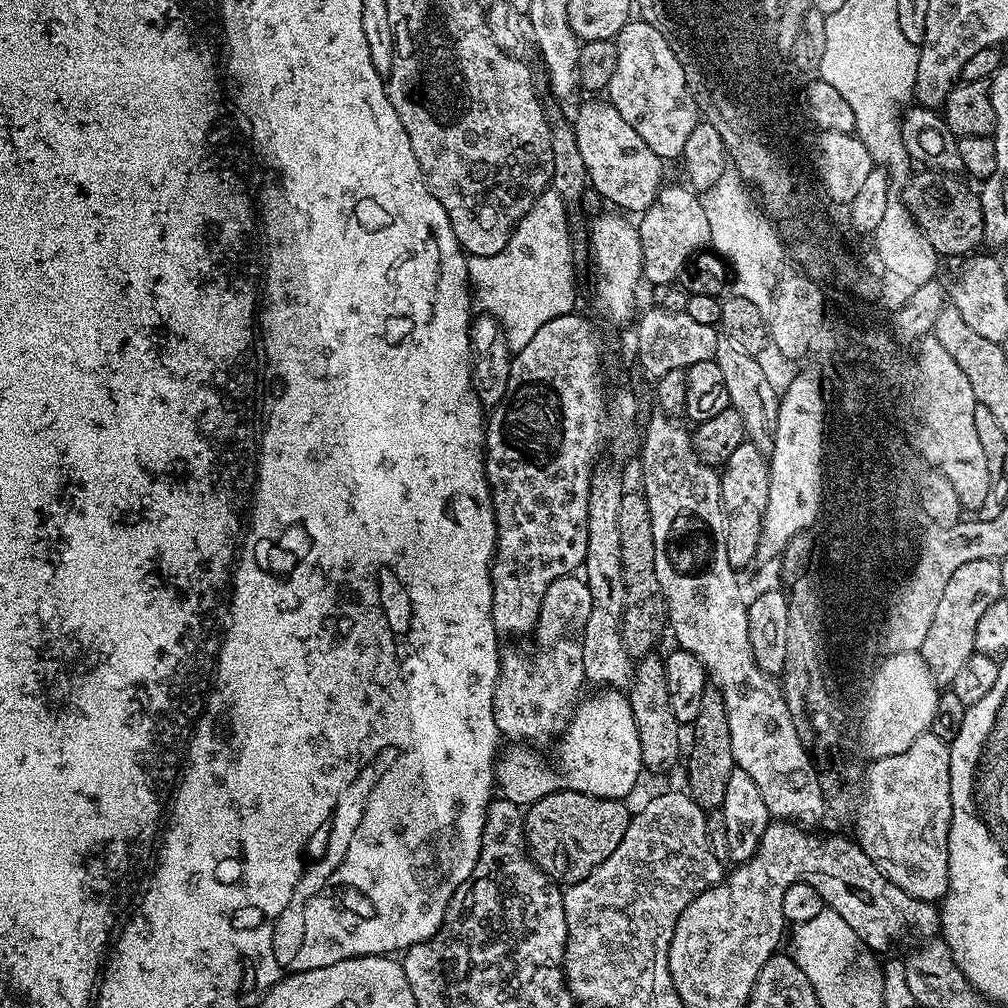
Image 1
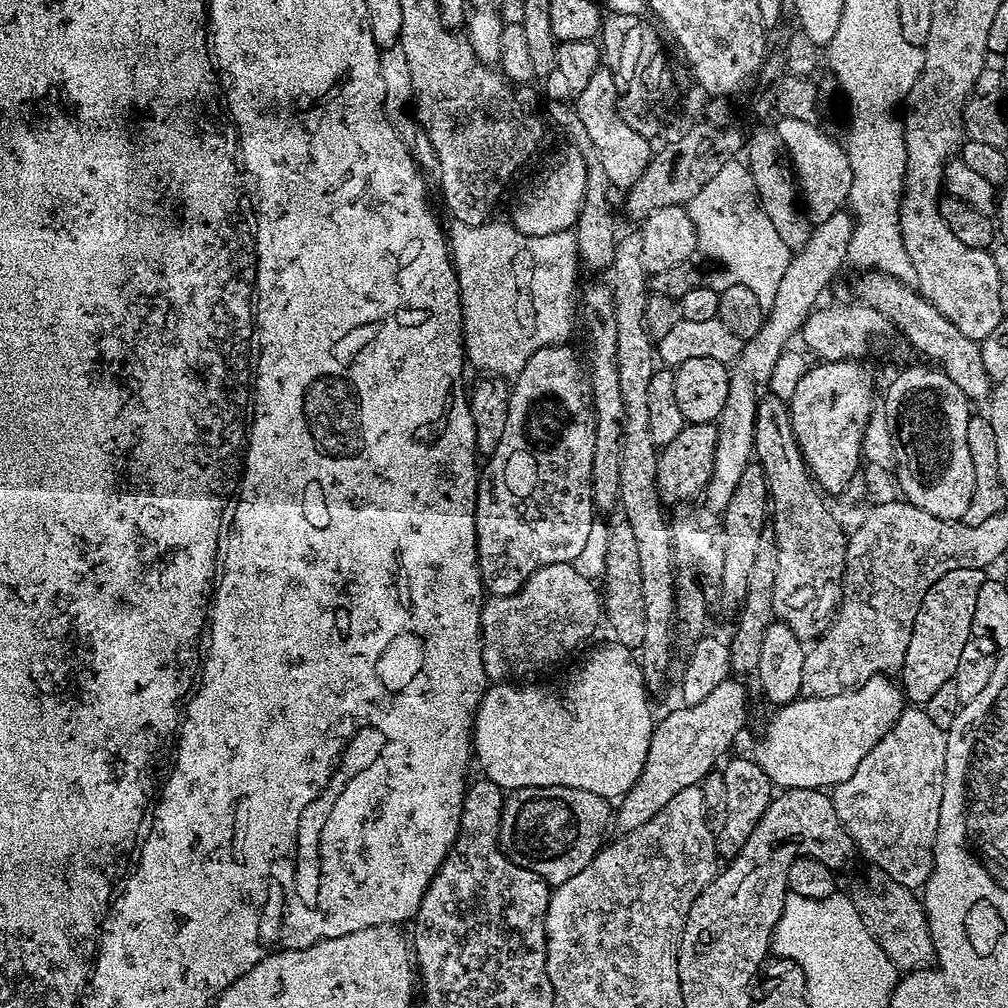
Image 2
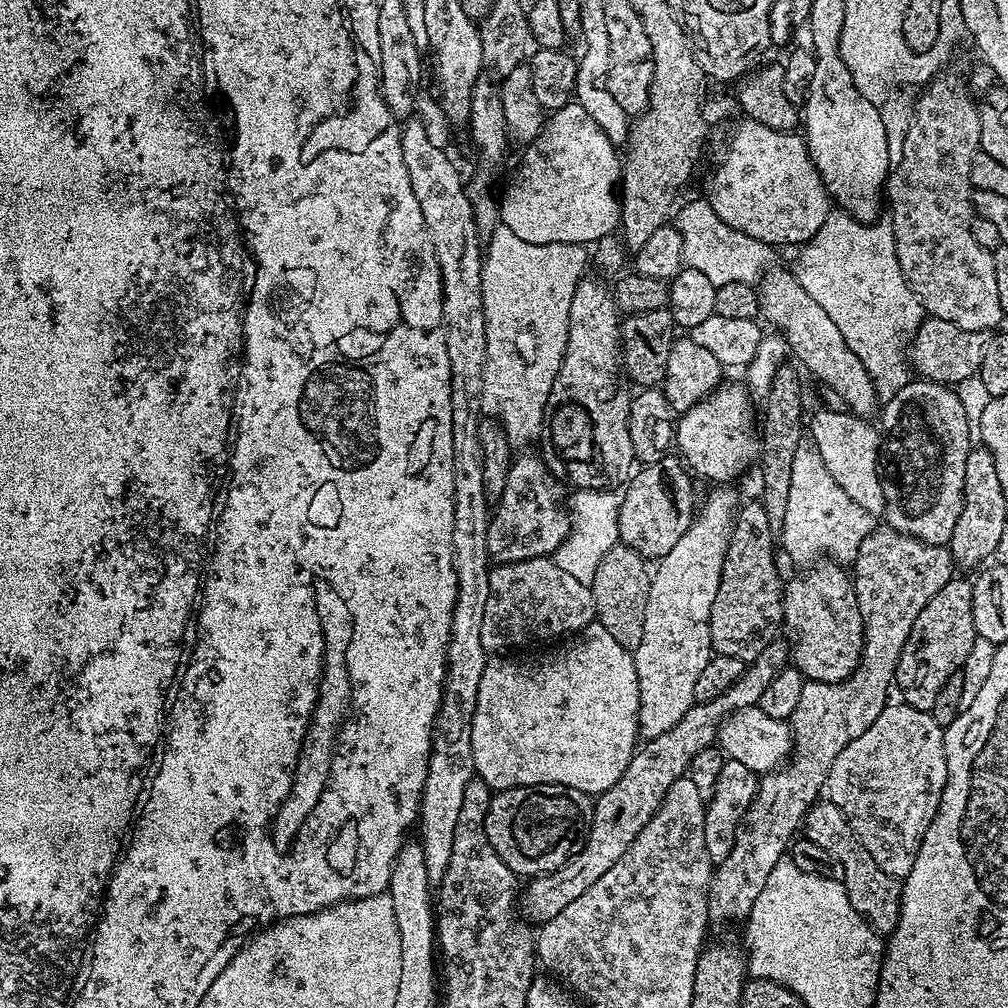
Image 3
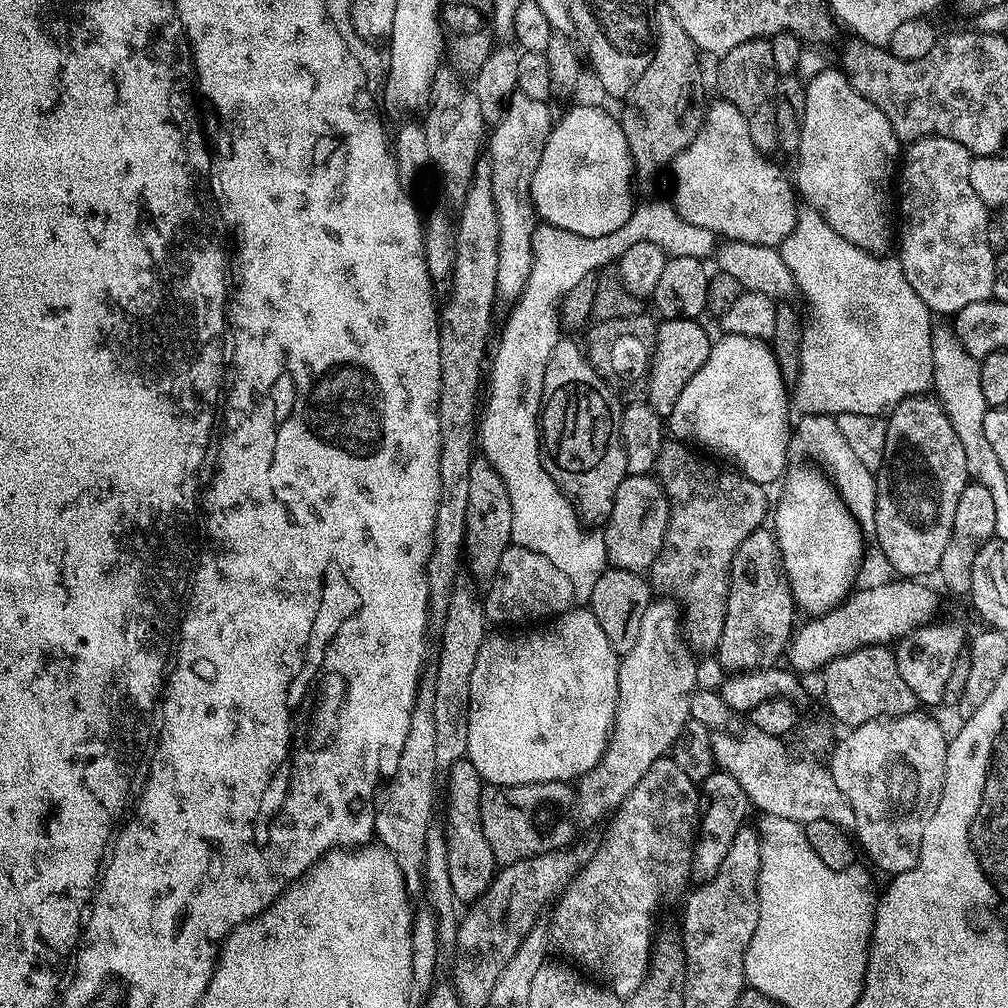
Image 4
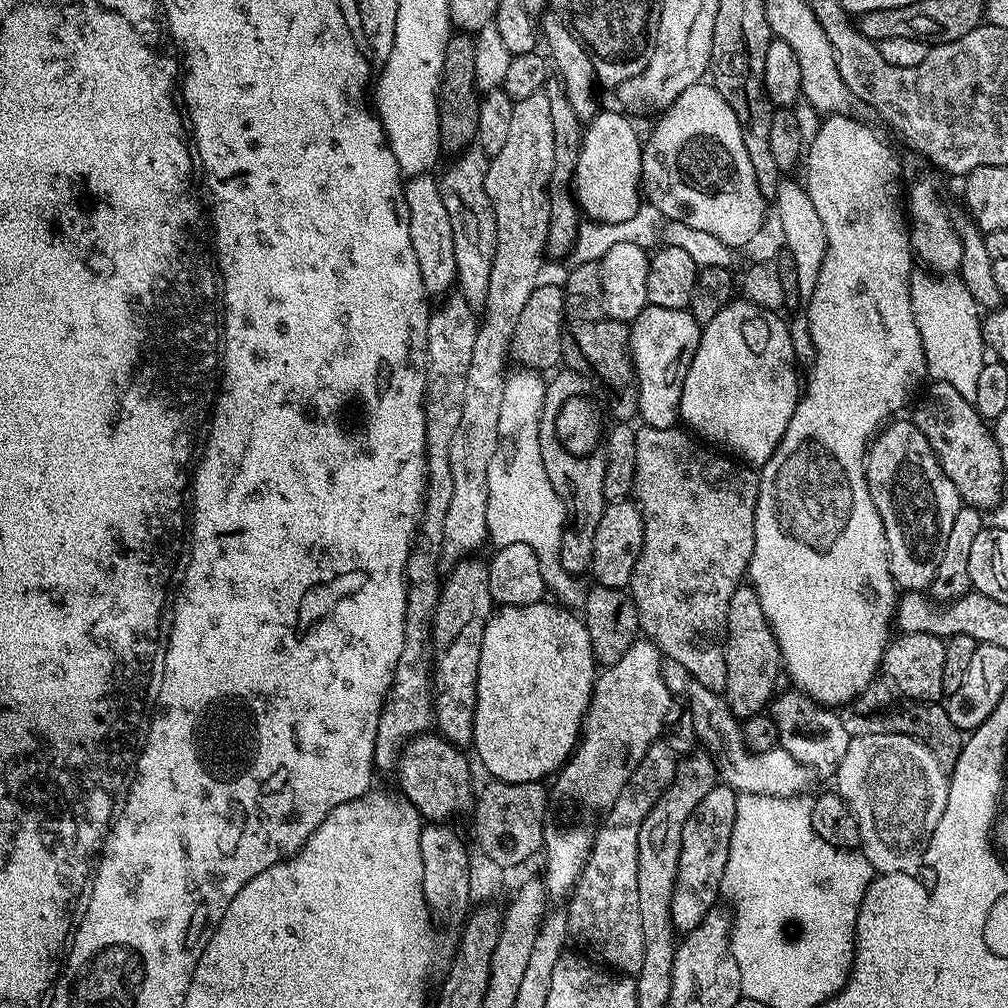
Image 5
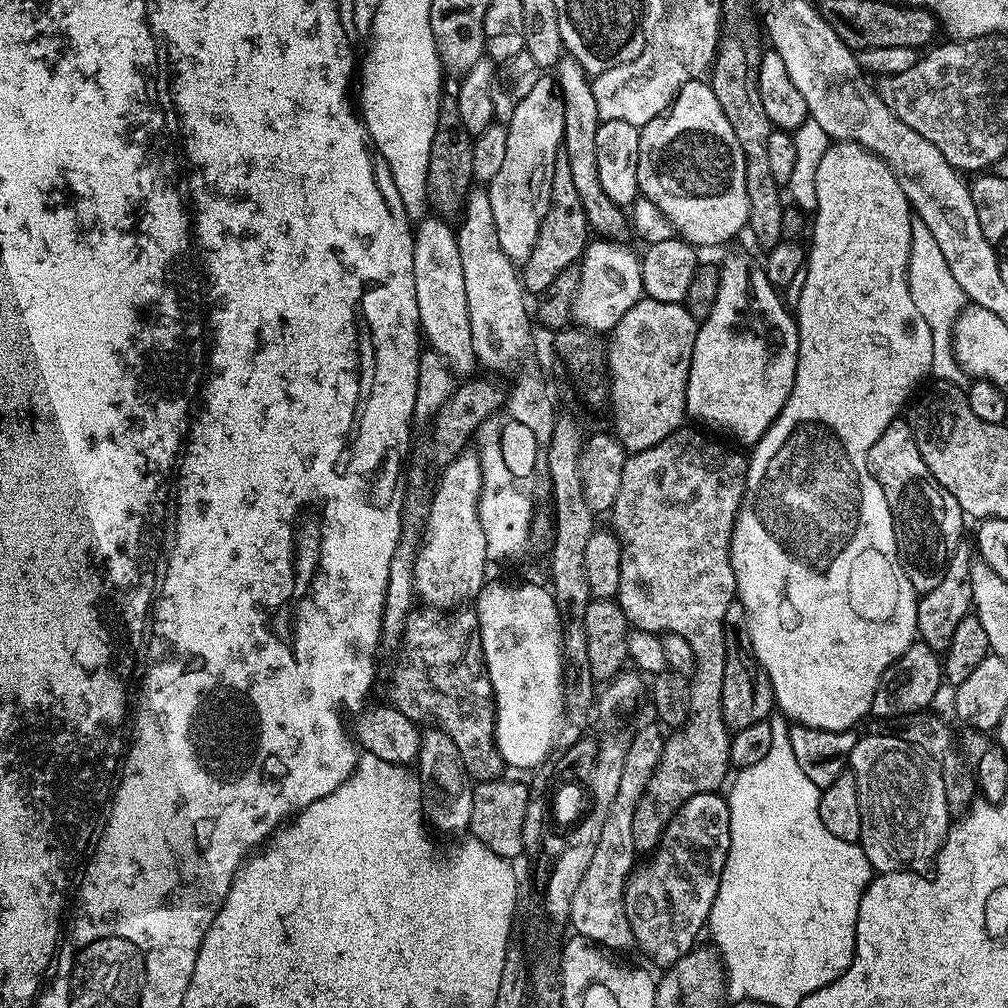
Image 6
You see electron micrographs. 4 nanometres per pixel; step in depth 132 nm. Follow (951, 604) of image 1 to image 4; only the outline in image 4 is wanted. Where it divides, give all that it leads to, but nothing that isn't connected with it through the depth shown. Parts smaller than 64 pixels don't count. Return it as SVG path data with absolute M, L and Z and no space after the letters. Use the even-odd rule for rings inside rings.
M937 619L931 624L923 624L918 630L901 638L894 648L898 662L898 674L914 690L917 701L924 704L940 704L944 698L946 681L950 678L950 670L954 670L954 662L966 652L966 636L964 628L956 620Z

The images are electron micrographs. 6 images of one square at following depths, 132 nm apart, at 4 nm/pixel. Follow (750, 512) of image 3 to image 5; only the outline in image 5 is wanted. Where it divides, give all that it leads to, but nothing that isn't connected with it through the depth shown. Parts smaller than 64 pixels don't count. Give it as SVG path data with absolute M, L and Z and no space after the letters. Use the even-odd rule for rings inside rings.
M751 583L740 584L738 590L734 590L734 595L730 598L728 639L724 641L724 653L726 654L726 686L722 695L727 700L730 710L741 722L749 720L752 716L761 715L769 707L777 691L776 679L782 676L782 661L780 647L774 638L772 627L768 625L766 614L762 612L762 602L758 602L758 594Z

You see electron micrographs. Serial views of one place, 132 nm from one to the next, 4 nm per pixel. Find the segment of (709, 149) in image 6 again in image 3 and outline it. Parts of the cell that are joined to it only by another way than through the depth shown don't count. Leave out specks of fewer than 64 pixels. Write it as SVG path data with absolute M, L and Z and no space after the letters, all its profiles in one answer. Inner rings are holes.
M747 118L741 119L741 121L740 129L728 140L728 149L725 150L724 157L720 160L720 165L713 170L712 177L708 180L708 193L706 193L708 205L727 224L732 224L736 228L740 228L743 232L749 232L751 236L758 238L763 244L769 246L777 246L776 244L796 244L796 246L803 246L807 244L809 240L818 234L818 230L822 229L823 223L826 222L830 211L830 197L820 177L820 171L816 169L814 162L810 158L808 143L804 141L803 135L797 134L796 132L779 132L778 130L772 130L770 126L762 126L762 122L754 122Z

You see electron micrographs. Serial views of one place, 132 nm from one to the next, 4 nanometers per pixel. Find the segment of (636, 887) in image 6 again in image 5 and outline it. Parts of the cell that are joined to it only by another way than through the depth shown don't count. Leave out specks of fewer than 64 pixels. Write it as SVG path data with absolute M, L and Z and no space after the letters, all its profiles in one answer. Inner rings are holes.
M723 782L717 783L716 788L710 790L710 794L702 798L702 802L698 802L696 813L688 819L686 826L682 826L682 854L678 862L678 874L674 882L674 898L672 899L672 924L677 933L683 934L694 930L694 926L698 926L698 922L702 922L704 915L717 903L716 895L718 897L721 895L726 858L730 854L730 838L736 817L737 795L736 789L728 787Z

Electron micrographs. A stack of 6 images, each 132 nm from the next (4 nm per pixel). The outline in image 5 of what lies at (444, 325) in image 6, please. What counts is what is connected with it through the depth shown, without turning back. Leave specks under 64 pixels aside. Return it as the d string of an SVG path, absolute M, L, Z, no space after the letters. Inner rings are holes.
M432 174L407 177L404 180L404 197L410 214L410 242L418 261L425 293L432 298L445 295L456 281L457 263L454 259L450 214L446 214L437 177Z

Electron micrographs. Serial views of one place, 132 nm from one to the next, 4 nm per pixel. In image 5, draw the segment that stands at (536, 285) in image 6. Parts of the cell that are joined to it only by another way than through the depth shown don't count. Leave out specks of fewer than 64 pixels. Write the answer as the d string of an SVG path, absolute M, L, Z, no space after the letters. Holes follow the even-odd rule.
M549 79L543 91L546 98L550 98L550 119L554 125L554 166L550 170L550 182L548 183L550 226L546 234L546 252L549 257L567 257L576 244L578 230L582 223L580 206L576 203L574 181L580 153L580 138L584 135L585 127L574 114L574 106L570 106L570 98L566 98L564 87L561 86L559 79Z

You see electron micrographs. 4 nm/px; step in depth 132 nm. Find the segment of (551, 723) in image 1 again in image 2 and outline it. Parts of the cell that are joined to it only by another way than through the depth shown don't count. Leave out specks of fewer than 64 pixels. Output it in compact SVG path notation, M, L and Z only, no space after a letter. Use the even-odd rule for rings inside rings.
M575 563L542 566L526 578L526 582L509 596L488 596L480 609L480 637L482 638L482 666L489 681L512 682L516 676L540 672L559 660L564 660L579 644L592 636L596 623L602 620L602 596L597 585L578 574Z

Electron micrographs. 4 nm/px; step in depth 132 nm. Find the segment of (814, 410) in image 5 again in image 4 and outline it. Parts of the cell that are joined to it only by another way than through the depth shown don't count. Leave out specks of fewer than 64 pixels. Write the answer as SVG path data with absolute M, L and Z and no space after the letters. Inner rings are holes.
M826 66L818 74L814 74L805 83L804 93L806 94L806 114L802 118L802 142L800 143L800 149L794 153L794 160L796 160L794 187L802 197L803 203L807 207L813 208L818 216L822 217L829 226L833 227L842 238L848 239L854 246L864 248L869 253L883 253L887 249L884 247L891 240L893 243L894 240L894 196L893 193L891 196L888 191L891 188L893 191L894 181L898 176L898 165L902 160L902 142L894 134L894 130L890 126L890 118L886 118L886 114L882 114L882 110L878 110L878 106L874 106L874 102L870 102L866 98L862 98L862 94L858 94L858 90L854 90L854 86L839 67L832 68L832 66ZM804 472L787 473L783 481L784 489L780 492L780 501L775 501L774 511L770 516L771 527L776 533L778 550L780 551L780 566L784 577L792 591L792 599L799 611L811 614L813 617L821 616L831 611L847 600L861 575L860 563L864 560L864 541L866 536L851 515L847 506L836 491L825 479L820 480L812 474Z

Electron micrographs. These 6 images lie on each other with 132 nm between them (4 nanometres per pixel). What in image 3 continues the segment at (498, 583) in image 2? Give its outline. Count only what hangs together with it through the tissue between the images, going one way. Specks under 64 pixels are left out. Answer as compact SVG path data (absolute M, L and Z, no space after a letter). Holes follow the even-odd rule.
M517 455L513 459L508 477L506 478L506 486L502 490L499 500L495 501L494 507L491 509L488 517L488 533L486 534L486 546L488 547L488 555L496 564L509 564L510 562L522 562L530 558L538 558L539 556L551 557L558 550L558 546L562 546L562 542L567 538L569 530L572 529L572 521L569 513L566 511L565 505L562 503L562 496L560 500L560 488L556 485L554 477L548 473L548 468L536 456L520 456Z

